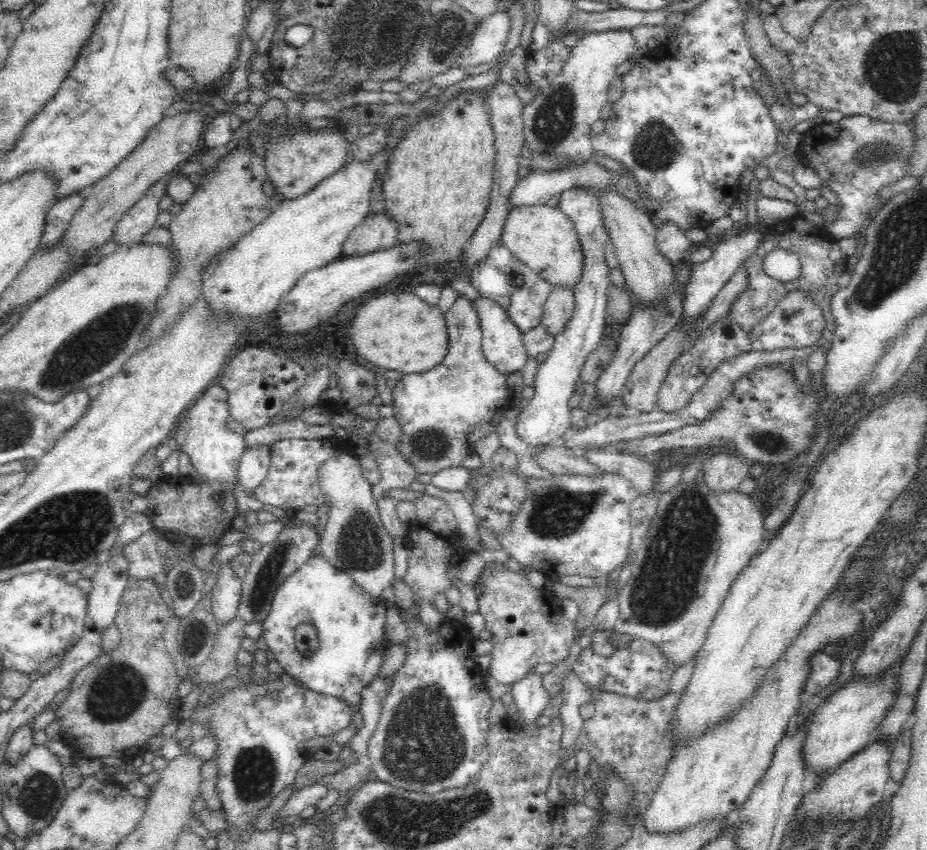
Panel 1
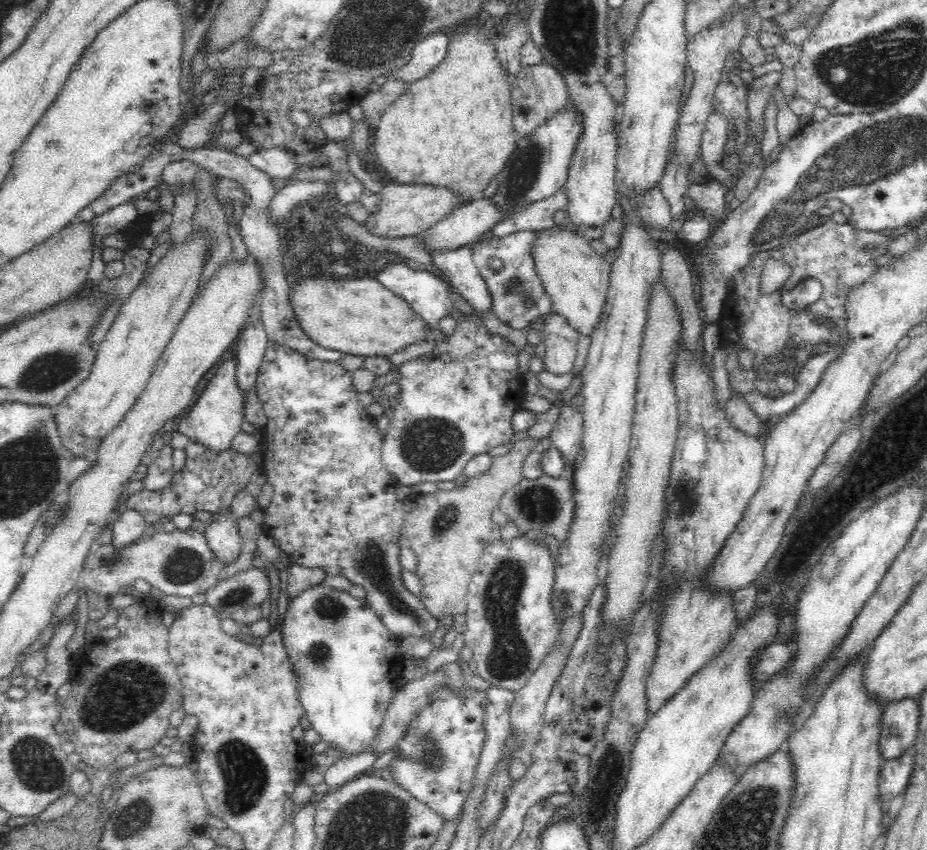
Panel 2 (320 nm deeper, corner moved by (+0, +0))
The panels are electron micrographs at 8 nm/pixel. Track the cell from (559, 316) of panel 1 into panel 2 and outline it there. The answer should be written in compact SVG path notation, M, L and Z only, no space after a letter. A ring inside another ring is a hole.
M550 313L542 328L545 355L543 368L550 374L564 375L572 372L576 360L576 344L581 334L566 323L559 314Z

